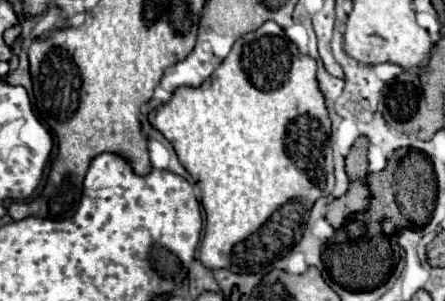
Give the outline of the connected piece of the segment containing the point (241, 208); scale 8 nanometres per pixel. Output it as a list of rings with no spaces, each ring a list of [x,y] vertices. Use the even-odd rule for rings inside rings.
[[[272,21],[264,23],[258,31],[238,39],[230,51],[230,55],[220,63],[220,67],[204,81],[204,85],[190,89],[190,87],[180,87],[176,89],[174,97],[170,99],[170,103],[158,107],[150,117],[148,117],[150,125],[160,131],[174,147],[176,155],[180,157],[182,167],[190,173],[190,177],[194,179],[194,183],[200,189],[200,203],[204,207],[206,213],[206,227],[204,227],[204,239],[200,245],[200,261],[208,267],[208,269],[222,269],[228,267],[234,273],[260,273],[266,267],[270,267],[272,263],[276,263],[278,259],[282,259],[284,255],[290,253],[290,249],[298,243],[298,239],[304,233],[306,221],[308,221],[308,211],[312,209],[314,201],[320,197],[328,197],[334,189],[334,161],[332,161],[332,149],[328,145],[328,137],[330,137],[330,119],[326,115],[326,105],[324,105],[324,95],[318,89],[318,81],[316,81],[316,61],[308,55],[302,55],[296,51],[296,47],[282,39],[282,35],[272,35]],[[298,167],[308,167],[306,175],[302,169]]]

